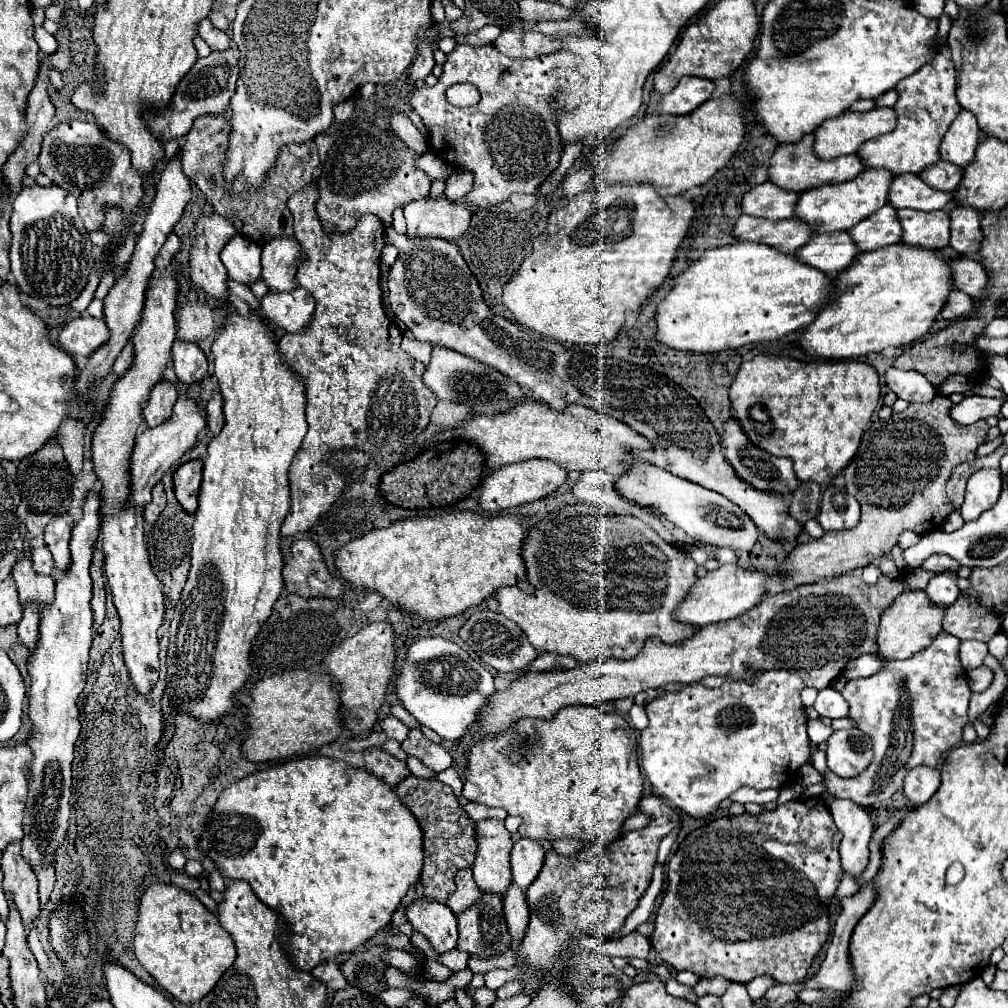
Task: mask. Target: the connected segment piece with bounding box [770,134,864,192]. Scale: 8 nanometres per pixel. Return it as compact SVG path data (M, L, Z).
M804 134L804 138L796 144L780 144L770 160L770 182L794 190L794 192L806 192L822 184L834 184L834 182L844 182L856 178L864 170L864 164L860 164L860 156L848 154L848 156L838 156L832 160L822 160L814 152L814 134Z

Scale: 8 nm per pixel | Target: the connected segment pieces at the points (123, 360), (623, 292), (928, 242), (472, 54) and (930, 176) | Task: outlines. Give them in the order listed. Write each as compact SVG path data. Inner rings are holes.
M128 342L126 346L124 346L124 350L122 350L122 354L116 358L116 362L114 362L114 372L118 374L118 376L122 376L126 370L128 370L128 366L132 364L132 348L130 348L132 344Z
M644 182L644 184L616 184L616 186L606 186L606 188L588 188L580 194L576 194L574 198L568 200L566 206L552 210L548 216L548 230L544 234L540 234L534 240L534 252L522 262L520 270L512 276L512 280L504 286L504 304L508 306L508 310L516 316L518 324L542 334L542 336L552 336L562 344L604 344L604 342L612 342L616 340L616 336L620 334L620 328L624 326L624 318L628 310L642 310L642 306L646 306L648 298L662 286L662 282L668 278L670 268L674 264L676 252L682 244L682 240L688 234L688 228L692 224L694 218L694 202L690 198L686 198L684 194L680 196L658 196L658 192L652 188L652 184Z
M910 208L898 210L898 220L904 228L902 242L922 248L946 248L950 238L950 216L940 212L916 212Z
M456 46L450 54L446 64L442 66L442 76L438 78L438 84L428 88L414 88L410 94L410 104L412 108L422 116L422 122L428 130L428 142L430 148L442 156L448 164L464 168L474 174L474 186L466 194L466 204L474 204L478 208L488 208L496 206L508 200L510 194L520 192L520 194L534 194L536 188L550 176L550 172L558 166L560 154L562 154L562 144L560 144L560 134L554 122L554 116L550 114L550 98L556 96L556 102L574 108L582 100L586 100L586 90L584 90L584 80L578 74L578 64L580 58L558 50L548 56L538 56L538 58L508 58L504 56L496 46ZM458 82L470 82L480 90L480 102L470 106L470 108L458 108L452 106L446 100L446 90L452 84Z
M940 160L940 162L924 168L924 172L920 174L920 178L928 186L932 186L936 190L944 190L944 192L954 192L960 186L962 176L964 176L964 170L946 160Z

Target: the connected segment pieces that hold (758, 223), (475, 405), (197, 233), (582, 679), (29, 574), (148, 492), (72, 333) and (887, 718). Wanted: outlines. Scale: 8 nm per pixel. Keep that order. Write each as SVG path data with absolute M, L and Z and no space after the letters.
M742 214L734 224L734 236L738 240L762 242L774 246L782 252L794 254L812 238L812 228L802 220L764 220L756 216Z
M434 346L432 350L432 360L424 372L424 384L442 400L452 400L452 402L464 402L472 408L474 414L492 414L500 412L512 406L514 398L522 398L524 392L522 388L510 380L508 376L500 374L494 368L488 368L480 364L474 358L468 358L460 352L454 352L444 346Z
M218 214L200 216L194 226L194 246L190 256L190 278L196 288L202 288L212 298L226 302L228 300L228 274L224 264L220 262L220 252L228 244L228 240L236 234L232 222L228 218L222 218Z
M846 574L830 582L822 580L816 586L806 584L790 592L768 594L746 614L698 628L692 638L676 646L648 640L644 650L632 660L596 660L572 670L526 672L504 692L492 696L482 708L478 724L486 736L494 736L524 716L552 718L564 706L628 698L648 688L662 688L668 682L692 684L708 674L740 680L752 678L758 670L782 668L796 672L806 686L822 690L842 674L850 660L876 652L880 616L904 590L908 590L904 578L882 576L874 586L868 586L854 574Z
M30 556L16 562L16 566L12 568L12 576L14 576L22 604L34 602L40 608L44 608L44 604L52 604L52 600L54 600L54 578L44 576L44 574L36 574L32 570Z
M172 380L176 384L178 390L178 400L174 406L172 416L166 420L166 424L160 424L156 428L144 430L138 438L136 438L136 446L130 458L130 472L132 472L132 504L148 504L148 500L152 500L152 488L154 484L188 452L196 446L198 442L198 434L206 428L206 412L200 408L200 402L196 398L190 396L188 392L188 384L180 384L176 380Z
M80 316L64 324L58 332L58 344L72 356L90 356L100 344L108 340L108 328L104 320L92 316Z
M940 632L928 648L924 648L922 652L916 652L912 658L886 662L876 674L868 678L856 678L856 680L846 682L840 694L850 706L848 718L854 722L858 730L870 736L874 758L872 758L872 764L860 776L854 776L854 778L840 778L830 771L823 774L828 790L836 798L848 798L866 808L880 806L888 802L900 790L904 776L912 768L916 766L936 768L940 758L950 748L962 742L962 730L968 722L968 702L970 702L972 690L966 682L966 672L958 658L958 646L960 646L960 640L956 636L948 632Z

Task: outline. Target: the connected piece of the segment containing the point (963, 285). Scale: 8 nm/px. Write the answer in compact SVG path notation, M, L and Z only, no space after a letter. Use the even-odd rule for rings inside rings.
M960 256L952 262L954 270L954 286L962 292L968 292L972 298L978 298L988 288L988 270L980 264L980 260Z

